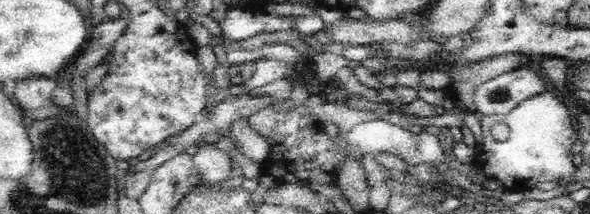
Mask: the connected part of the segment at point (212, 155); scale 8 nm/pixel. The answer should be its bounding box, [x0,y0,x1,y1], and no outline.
[191,144,231,184]

